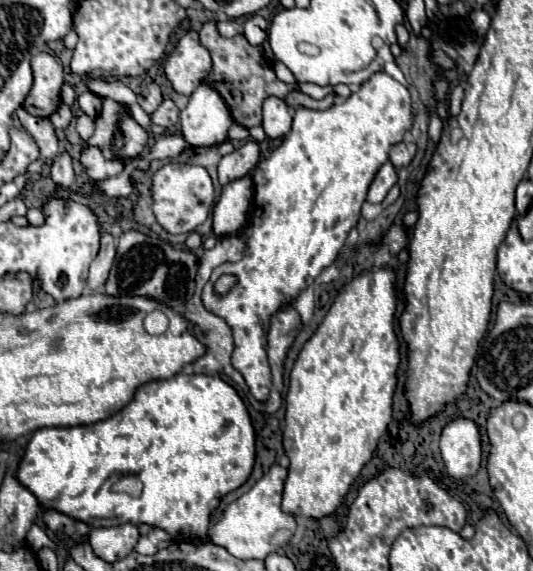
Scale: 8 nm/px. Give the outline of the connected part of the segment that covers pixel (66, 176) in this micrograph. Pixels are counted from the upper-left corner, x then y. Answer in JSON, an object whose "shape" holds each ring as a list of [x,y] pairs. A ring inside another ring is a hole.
{"shape":[[[62,151],[62,153],[56,155],[56,159],[52,161],[52,179],[62,189],[72,187],[72,183],[74,183],[74,169],[72,169],[70,153]]]}

